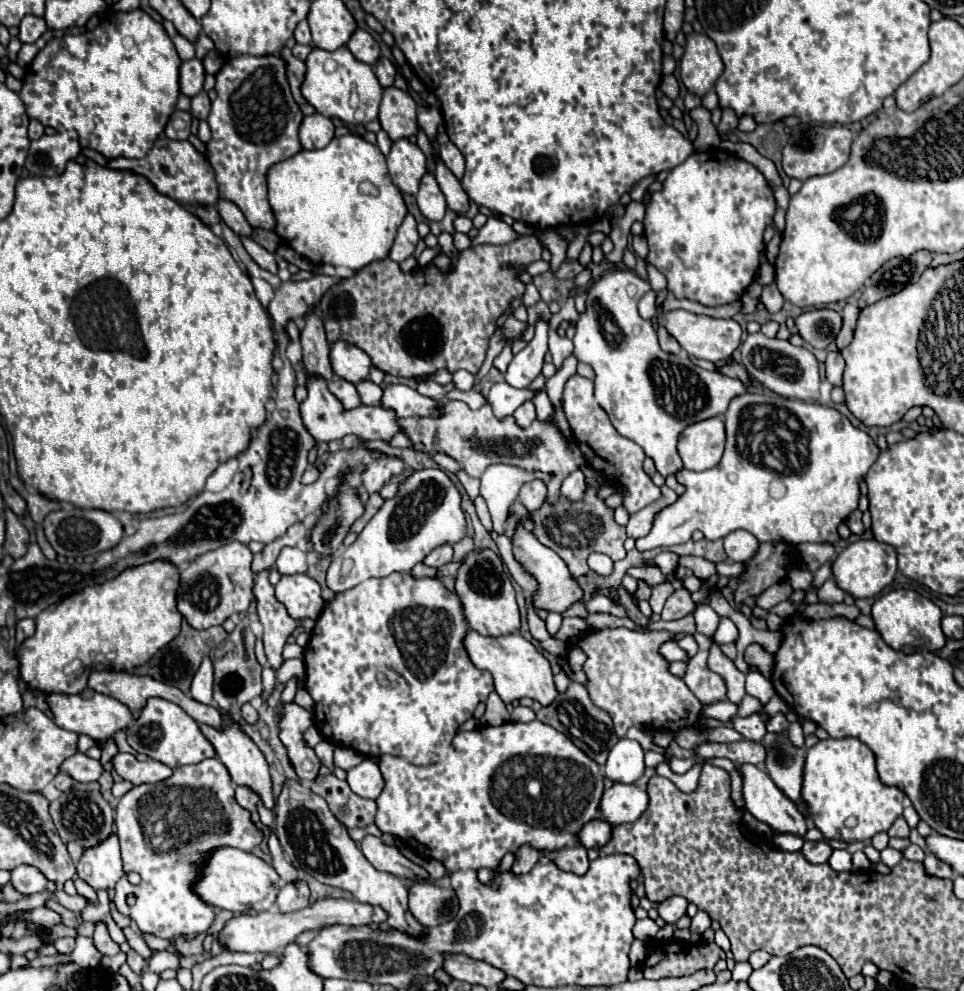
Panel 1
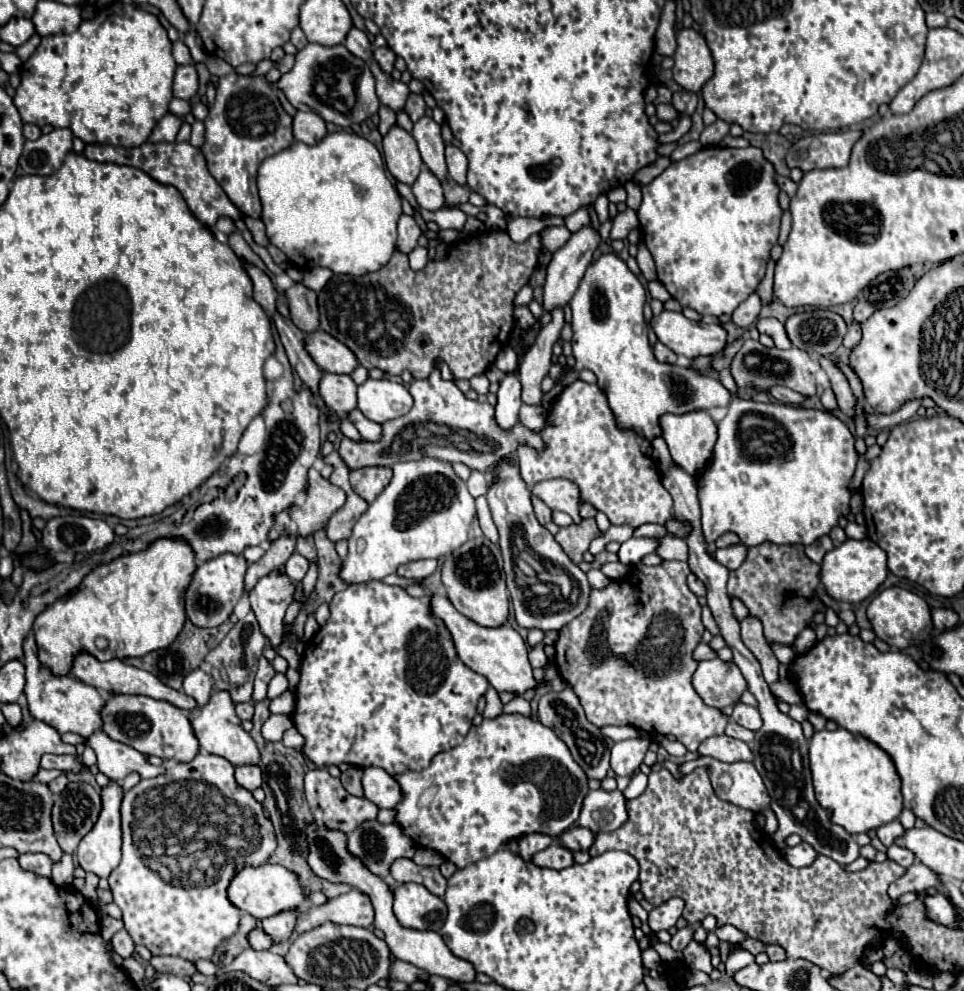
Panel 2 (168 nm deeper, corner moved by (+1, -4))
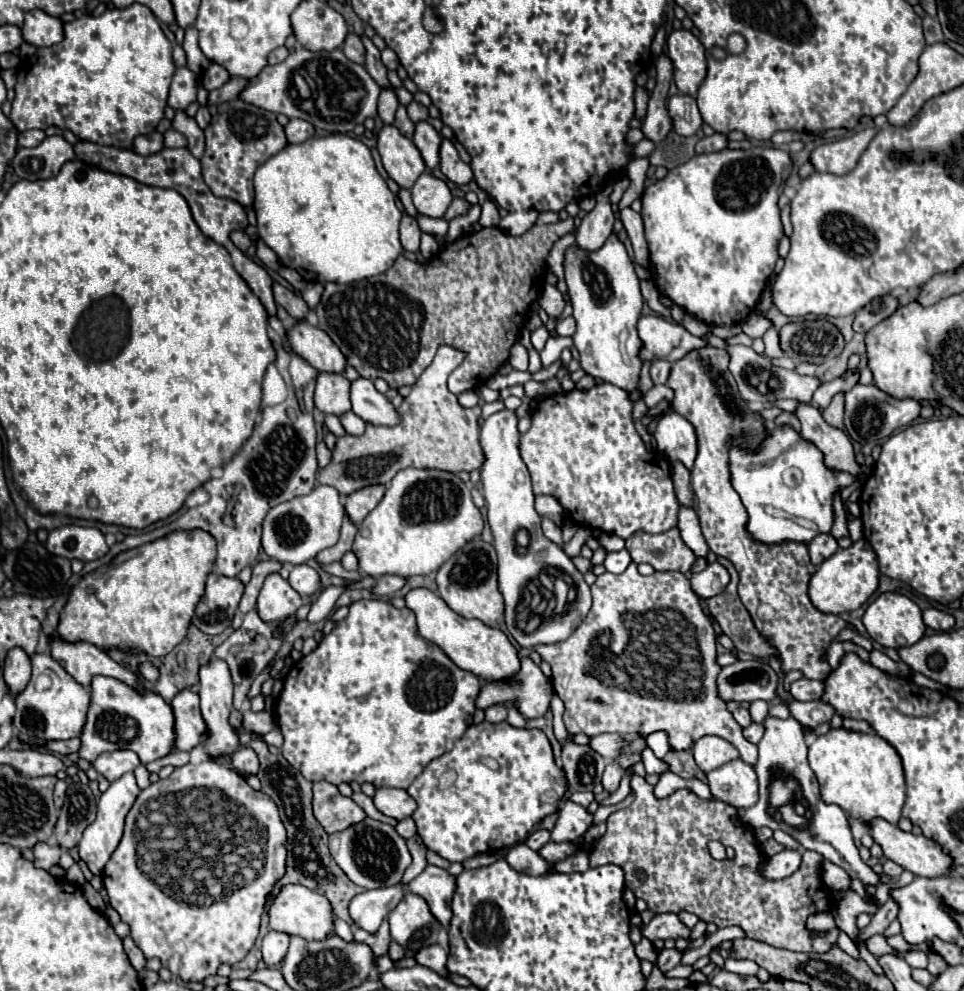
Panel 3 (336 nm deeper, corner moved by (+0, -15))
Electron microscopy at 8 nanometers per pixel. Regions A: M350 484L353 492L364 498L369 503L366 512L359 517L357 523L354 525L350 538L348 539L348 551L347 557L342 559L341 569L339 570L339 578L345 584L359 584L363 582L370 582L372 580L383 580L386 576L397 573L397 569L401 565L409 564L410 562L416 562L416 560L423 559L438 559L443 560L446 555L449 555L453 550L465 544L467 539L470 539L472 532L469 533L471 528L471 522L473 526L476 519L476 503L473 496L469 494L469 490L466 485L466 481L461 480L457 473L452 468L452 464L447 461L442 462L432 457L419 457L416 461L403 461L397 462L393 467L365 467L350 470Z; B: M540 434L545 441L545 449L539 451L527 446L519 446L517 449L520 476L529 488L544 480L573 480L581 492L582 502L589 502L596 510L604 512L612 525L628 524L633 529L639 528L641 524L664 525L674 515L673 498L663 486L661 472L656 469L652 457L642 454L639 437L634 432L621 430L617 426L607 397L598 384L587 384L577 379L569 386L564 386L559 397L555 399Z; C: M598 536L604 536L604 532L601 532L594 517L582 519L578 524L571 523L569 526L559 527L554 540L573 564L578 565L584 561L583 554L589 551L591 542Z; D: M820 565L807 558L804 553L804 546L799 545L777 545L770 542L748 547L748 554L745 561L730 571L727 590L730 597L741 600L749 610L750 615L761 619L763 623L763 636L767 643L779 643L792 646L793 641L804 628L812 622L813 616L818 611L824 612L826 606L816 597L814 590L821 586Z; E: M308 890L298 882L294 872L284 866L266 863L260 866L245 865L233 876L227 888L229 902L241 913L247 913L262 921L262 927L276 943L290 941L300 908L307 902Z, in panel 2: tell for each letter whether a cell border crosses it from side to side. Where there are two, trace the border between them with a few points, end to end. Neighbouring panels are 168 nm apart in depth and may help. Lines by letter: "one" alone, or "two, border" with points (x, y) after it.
A: two, border (392, 467), (392, 475), (388, 483), (369, 503)
B: one
C: one
D: one
E: two, border (299, 908), (279, 911), (261, 920)

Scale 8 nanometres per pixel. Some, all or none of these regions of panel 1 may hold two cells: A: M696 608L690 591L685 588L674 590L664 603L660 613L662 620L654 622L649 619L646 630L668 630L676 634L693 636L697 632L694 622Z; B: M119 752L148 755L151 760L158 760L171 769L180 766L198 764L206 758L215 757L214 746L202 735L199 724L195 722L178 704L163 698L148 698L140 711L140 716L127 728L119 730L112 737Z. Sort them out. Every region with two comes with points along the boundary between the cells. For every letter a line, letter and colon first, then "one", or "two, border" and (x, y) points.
A: two, border (693, 614), (688, 613), (683, 617), (673, 620), (662, 620)
B: two, border (125, 729), (125, 739), (137, 753)

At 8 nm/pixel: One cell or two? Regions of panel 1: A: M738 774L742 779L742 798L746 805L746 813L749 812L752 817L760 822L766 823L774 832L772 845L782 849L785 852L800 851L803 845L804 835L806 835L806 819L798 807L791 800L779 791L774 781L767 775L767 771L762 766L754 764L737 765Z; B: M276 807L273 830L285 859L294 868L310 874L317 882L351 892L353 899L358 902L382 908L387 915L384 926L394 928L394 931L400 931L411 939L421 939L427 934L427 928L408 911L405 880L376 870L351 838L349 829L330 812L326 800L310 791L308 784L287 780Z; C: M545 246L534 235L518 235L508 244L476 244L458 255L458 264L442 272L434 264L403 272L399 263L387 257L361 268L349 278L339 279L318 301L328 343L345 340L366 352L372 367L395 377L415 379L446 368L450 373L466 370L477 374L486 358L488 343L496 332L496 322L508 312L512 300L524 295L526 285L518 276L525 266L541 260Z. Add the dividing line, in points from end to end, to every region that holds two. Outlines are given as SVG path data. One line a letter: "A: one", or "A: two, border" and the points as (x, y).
A: two, border (774, 833), (790, 832), (801, 837)
B: one
C: one

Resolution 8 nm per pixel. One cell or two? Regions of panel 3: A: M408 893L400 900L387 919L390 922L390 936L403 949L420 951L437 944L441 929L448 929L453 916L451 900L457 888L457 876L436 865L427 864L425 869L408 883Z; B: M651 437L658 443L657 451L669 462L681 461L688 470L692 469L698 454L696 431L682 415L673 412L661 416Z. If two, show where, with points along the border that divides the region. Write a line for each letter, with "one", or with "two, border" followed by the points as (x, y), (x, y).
A: two, border (409, 889), (426, 903), (429, 911), (442, 928)
B: one

